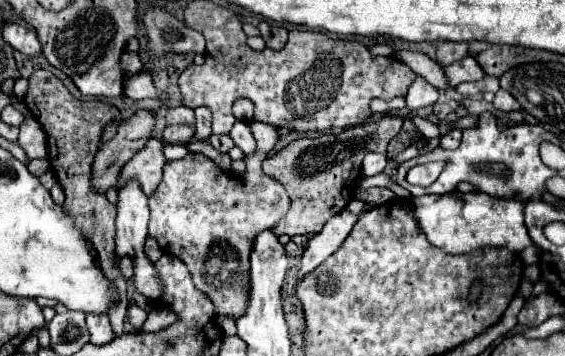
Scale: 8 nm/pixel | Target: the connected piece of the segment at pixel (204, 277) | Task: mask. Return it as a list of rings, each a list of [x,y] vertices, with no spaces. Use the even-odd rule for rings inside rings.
[[[186,154],[182,160],[166,164],[162,184],[148,198],[152,210],[148,236],[156,238],[166,254],[180,258],[188,266],[194,286],[214,302],[214,314],[230,316],[232,320],[238,320],[242,310],[246,310],[246,286],[250,286],[250,246],[254,246],[256,234],[272,228],[290,210],[290,196],[274,178],[268,178],[262,172],[260,156],[248,156],[246,166],[248,170],[244,176],[230,178],[204,154]]]

